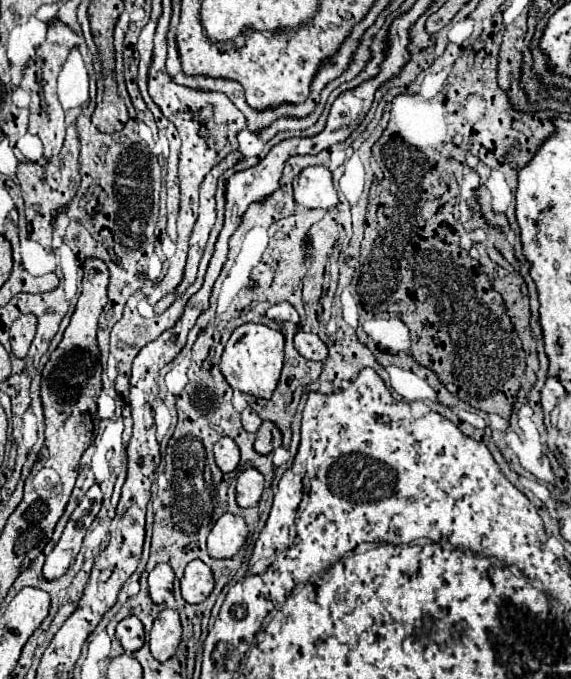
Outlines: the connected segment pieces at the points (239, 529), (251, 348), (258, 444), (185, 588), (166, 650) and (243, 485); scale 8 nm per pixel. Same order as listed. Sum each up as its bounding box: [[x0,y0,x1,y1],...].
[[207,513,247,559],[219,323,285,399],[255,421,283,453],[181,561,215,603],[149,609,181,661],[237,469,265,507]]

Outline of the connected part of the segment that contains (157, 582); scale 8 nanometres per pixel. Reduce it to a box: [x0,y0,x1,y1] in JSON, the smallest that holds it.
[149,563,175,603]

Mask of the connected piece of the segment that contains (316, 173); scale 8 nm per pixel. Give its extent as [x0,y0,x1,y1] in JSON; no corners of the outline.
[293,165,339,209]

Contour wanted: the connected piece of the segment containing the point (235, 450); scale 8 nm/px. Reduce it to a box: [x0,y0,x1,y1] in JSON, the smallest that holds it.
[215,437,239,473]

